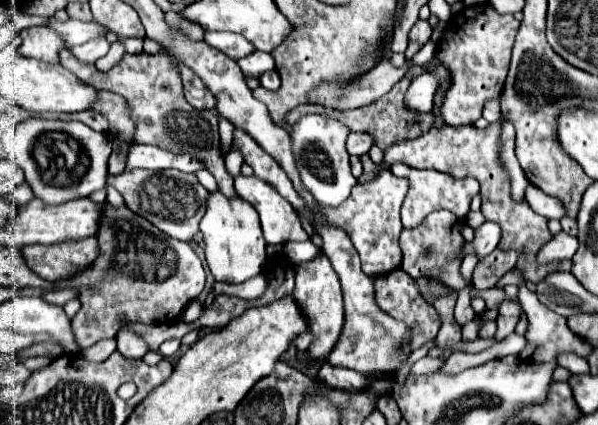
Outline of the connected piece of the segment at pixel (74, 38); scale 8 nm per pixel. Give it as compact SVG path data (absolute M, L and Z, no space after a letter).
M50 18L50 26L58 30L58 34L62 34L64 42L68 46L76 46L76 44L84 44L92 38L98 38L102 34L106 34L106 28L96 24L96 22L80 22L80 20L66 20L66 22L58 22L54 18Z

